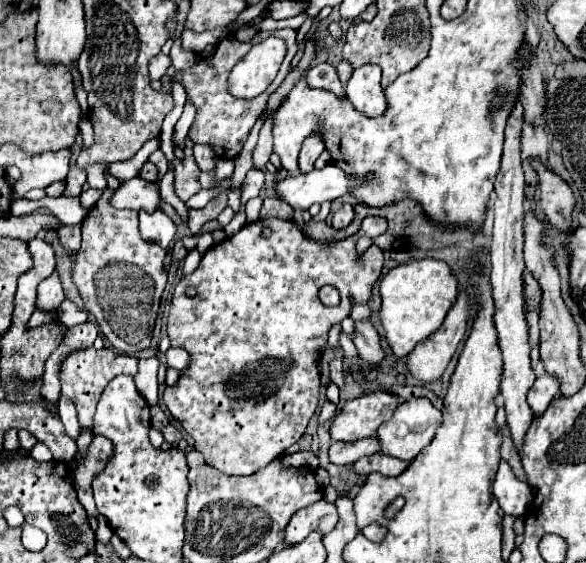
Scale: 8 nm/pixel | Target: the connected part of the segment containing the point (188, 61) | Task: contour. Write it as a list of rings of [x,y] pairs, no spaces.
[[[179,38],[175,40],[169,56],[171,56],[171,60],[173,60],[173,70],[175,70],[175,72],[185,72],[185,70],[189,70],[189,68],[195,66],[195,56],[189,54],[189,52],[185,52],[185,50],[181,50]]]

